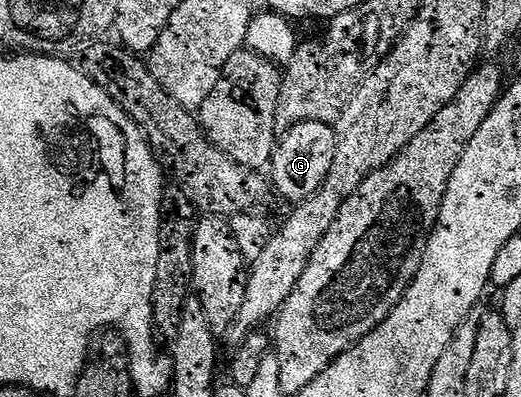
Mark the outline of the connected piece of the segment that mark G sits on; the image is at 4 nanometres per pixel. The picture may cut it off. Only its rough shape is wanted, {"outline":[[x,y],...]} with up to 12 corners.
{"outline":[[331,123],[285,127],[273,189],[290,204],[322,187],[334,159]]}

